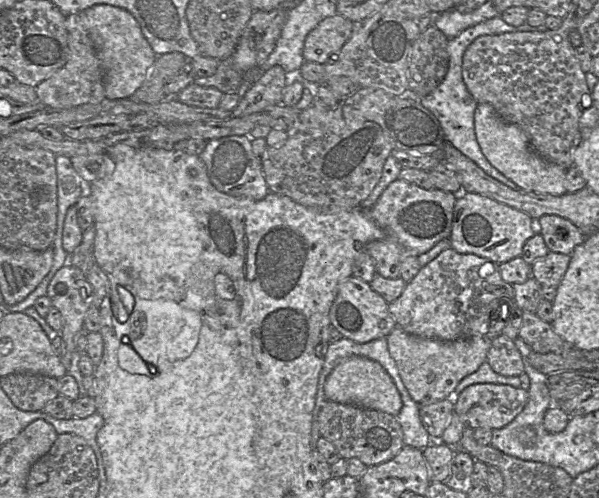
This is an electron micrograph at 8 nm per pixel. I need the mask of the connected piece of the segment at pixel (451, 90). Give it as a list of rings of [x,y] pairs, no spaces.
[[[500,16],[488,19],[462,31],[458,36],[448,42],[447,50],[449,54],[448,71],[443,81],[428,95],[419,98],[420,103],[431,111],[441,124],[446,141],[461,151],[465,156],[475,162],[486,174],[510,187],[513,190],[521,190],[511,180],[506,178],[501,172],[494,168],[486,159],[478,144],[475,133],[474,114],[477,102],[468,91],[462,76],[463,55],[469,45],[478,37],[484,35],[502,34],[509,32],[523,31],[546,31],[545,26],[533,28],[527,24],[512,26],[507,24]]]

